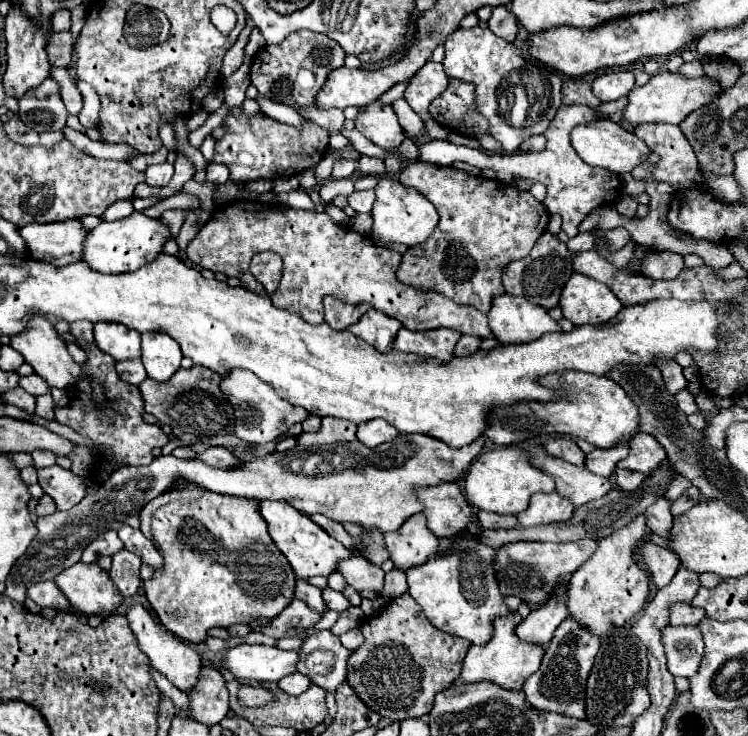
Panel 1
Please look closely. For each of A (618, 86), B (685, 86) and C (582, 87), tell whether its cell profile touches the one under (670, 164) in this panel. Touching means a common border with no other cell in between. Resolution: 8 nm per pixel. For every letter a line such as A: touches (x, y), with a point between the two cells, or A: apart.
A: apart
B: touches (658, 122)
C: apart

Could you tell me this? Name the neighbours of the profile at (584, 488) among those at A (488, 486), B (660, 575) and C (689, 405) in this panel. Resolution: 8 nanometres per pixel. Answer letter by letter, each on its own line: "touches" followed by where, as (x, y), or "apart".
A: touches (541, 468)
B: apart
C: apart

